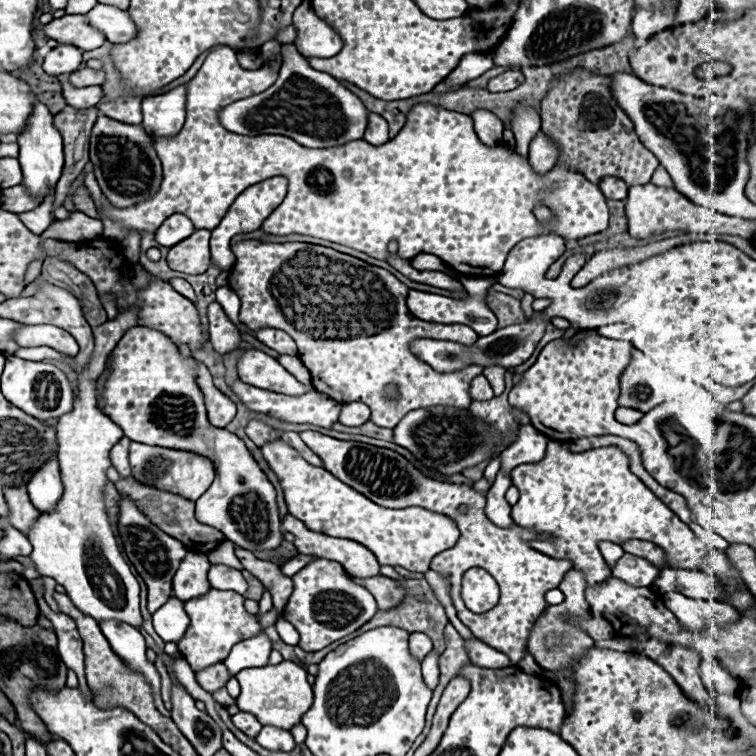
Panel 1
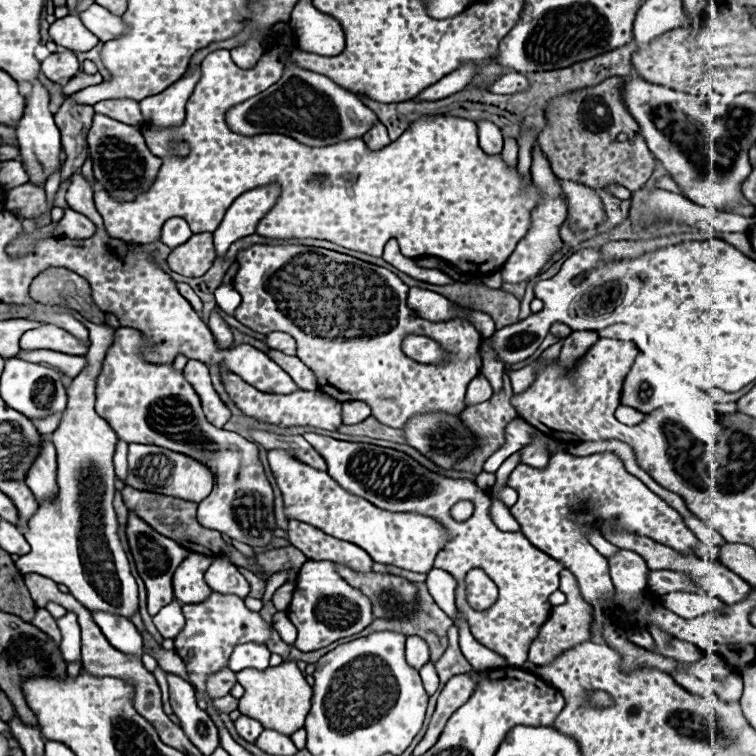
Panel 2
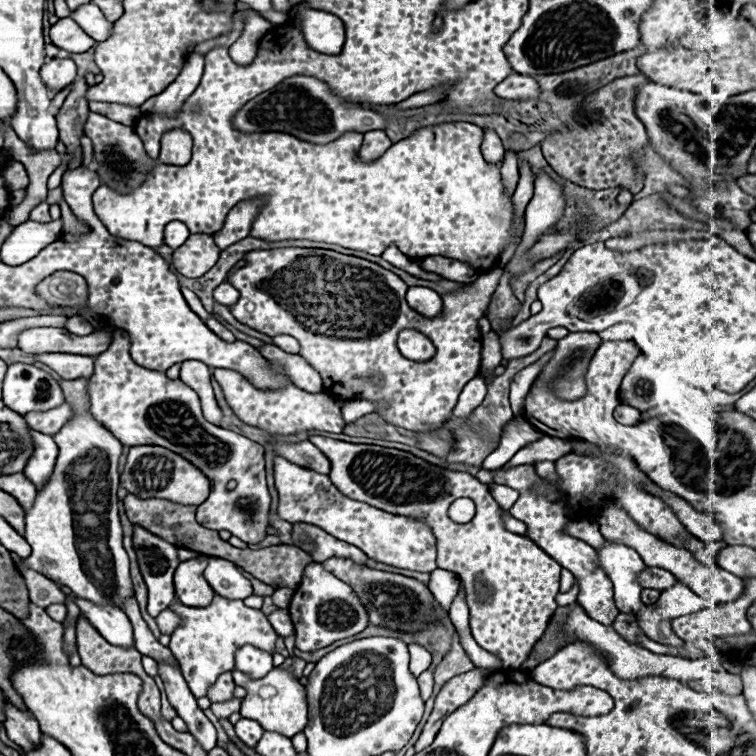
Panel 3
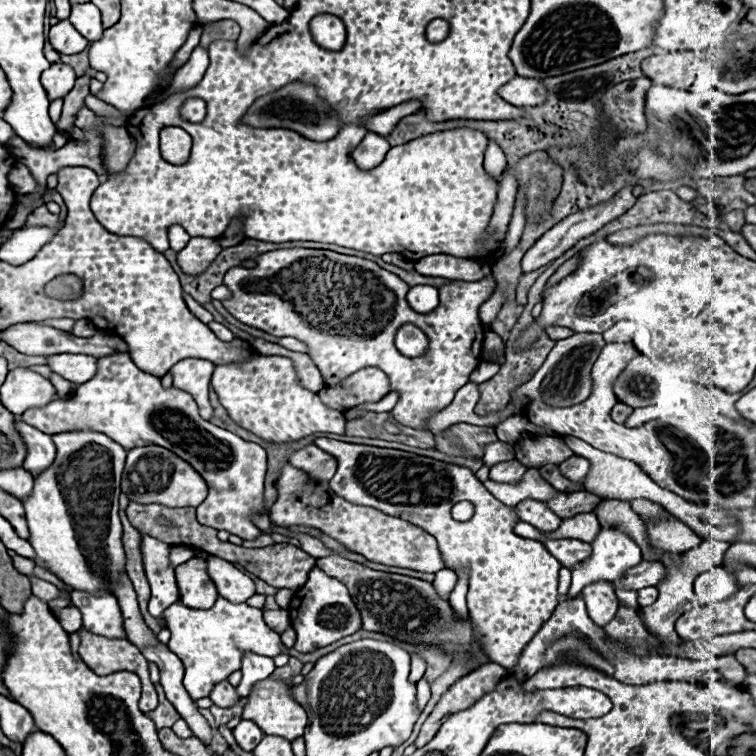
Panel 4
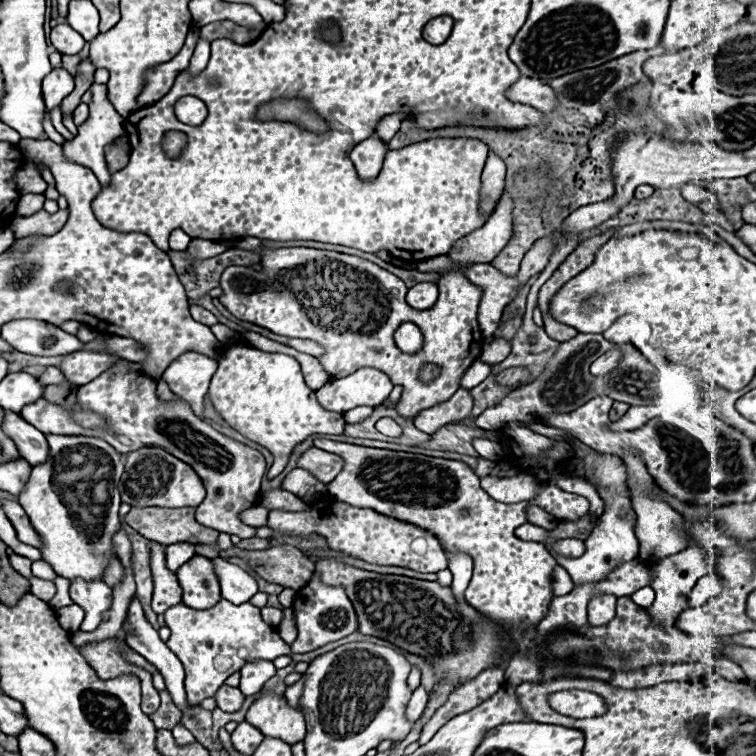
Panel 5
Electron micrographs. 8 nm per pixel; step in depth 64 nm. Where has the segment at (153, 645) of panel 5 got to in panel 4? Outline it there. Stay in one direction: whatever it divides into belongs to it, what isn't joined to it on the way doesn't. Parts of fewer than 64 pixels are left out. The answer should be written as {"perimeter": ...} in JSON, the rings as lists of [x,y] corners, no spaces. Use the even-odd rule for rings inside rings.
{"perimeter":[[[156,642],[154,646],[144,646],[140,652],[146,656],[148,662],[154,662],[160,668],[160,684],[166,692],[166,698],[174,704],[174,708],[180,712],[180,716],[188,722],[194,736],[198,736],[204,744],[210,742],[212,730],[204,716],[198,712],[198,706],[188,696],[182,678],[184,678],[184,666],[176,654],[168,650],[166,644]]]}

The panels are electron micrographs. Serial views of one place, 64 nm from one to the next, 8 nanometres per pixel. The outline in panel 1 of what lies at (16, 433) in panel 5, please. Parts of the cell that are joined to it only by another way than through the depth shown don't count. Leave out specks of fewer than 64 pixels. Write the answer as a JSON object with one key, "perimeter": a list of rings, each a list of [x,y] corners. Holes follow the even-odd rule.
{"perimeter":[[[52,456],[50,460],[46,460],[32,476],[34,478],[30,478],[30,482],[26,486],[32,504],[40,512],[52,510],[58,504],[58,500],[60,500],[60,496],[64,492],[62,482],[60,482],[60,472],[58,472],[56,458]]]}

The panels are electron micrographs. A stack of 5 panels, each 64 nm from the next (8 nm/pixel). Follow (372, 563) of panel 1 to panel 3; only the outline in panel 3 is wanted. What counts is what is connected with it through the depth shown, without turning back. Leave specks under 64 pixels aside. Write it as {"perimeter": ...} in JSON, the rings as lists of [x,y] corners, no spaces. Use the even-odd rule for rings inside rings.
{"perimeter":[[[294,524],[292,534],[294,534],[294,544],[298,544],[298,540],[296,540],[298,534],[308,534],[310,538],[314,538],[316,550],[310,552],[312,558],[314,558],[314,562],[322,562],[322,560],[332,558],[332,556],[336,556],[336,558],[350,558],[356,564],[364,564],[368,560],[358,548],[354,548],[354,546],[350,546],[350,544],[338,540],[338,538],[332,538],[330,534],[326,534],[324,530],[316,528],[316,526],[310,526],[310,524]]]}

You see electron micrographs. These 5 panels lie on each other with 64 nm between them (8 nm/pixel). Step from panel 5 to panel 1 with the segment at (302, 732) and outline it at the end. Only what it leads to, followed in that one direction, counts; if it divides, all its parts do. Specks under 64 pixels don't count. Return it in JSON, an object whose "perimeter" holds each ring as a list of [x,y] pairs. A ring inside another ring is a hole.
{"perimeter":[[[280,662],[276,666],[264,668],[246,668],[236,674],[236,680],[242,686],[236,704],[242,712],[254,714],[264,726],[278,726],[282,730],[292,730],[292,726],[302,722],[302,716],[312,706],[312,686],[308,684],[306,670],[294,662]]]}

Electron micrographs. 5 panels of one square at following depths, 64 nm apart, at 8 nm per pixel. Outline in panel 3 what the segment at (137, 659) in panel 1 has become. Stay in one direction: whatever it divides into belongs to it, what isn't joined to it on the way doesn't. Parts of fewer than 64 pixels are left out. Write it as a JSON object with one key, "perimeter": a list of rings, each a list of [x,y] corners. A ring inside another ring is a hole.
{"perimeter":[[[74,598],[74,602],[102,638],[118,646],[134,646],[132,624],[120,608],[116,608],[114,604],[94,604],[82,598]]]}

